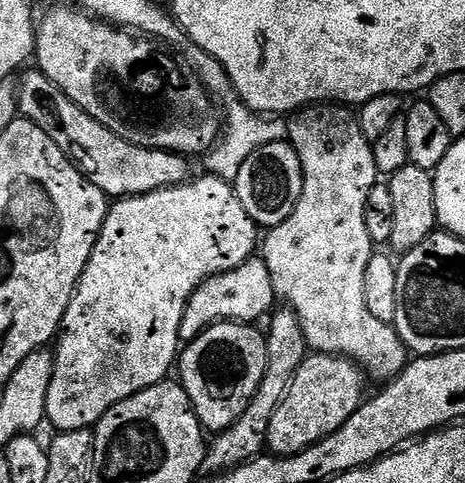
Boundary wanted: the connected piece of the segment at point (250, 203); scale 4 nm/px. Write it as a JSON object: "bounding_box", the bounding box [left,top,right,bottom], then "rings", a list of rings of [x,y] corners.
{"bounding_box":[233,142,303,229],"rings":[[[290,142],[270,143],[257,149],[241,165],[233,184],[241,205],[245,205],[245,213],[260,228],[270,229],[281,225],[293,213],[303,188],[303,170],[297,153]]]}

